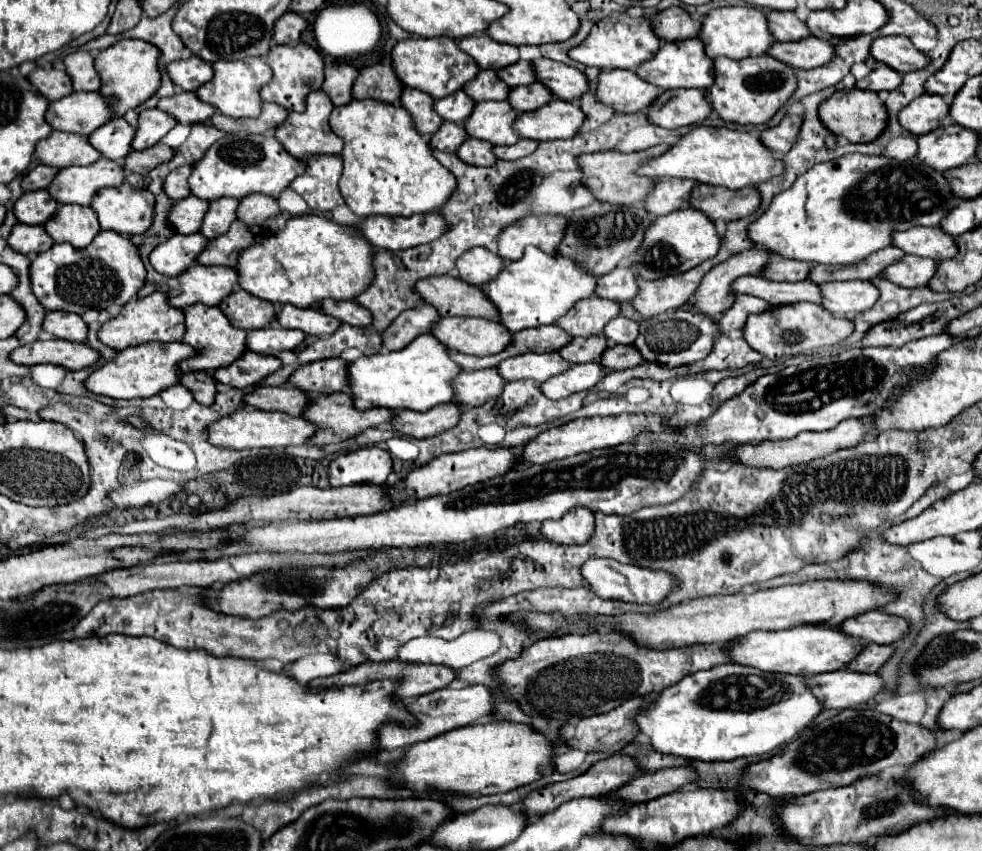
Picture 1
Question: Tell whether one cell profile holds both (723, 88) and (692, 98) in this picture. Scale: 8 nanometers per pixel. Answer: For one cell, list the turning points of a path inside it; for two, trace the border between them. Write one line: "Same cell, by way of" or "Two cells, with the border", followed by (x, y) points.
Two cells, with the border (705, 91), (704, 94), (706, 95), (706, 98), (710, 101), (710, 104), (714, 109), (714, 114)

